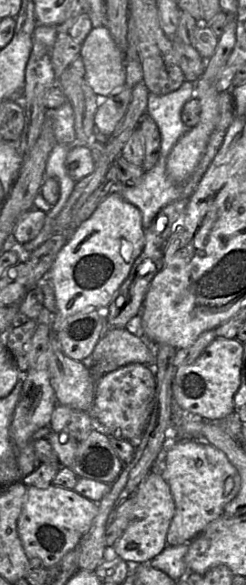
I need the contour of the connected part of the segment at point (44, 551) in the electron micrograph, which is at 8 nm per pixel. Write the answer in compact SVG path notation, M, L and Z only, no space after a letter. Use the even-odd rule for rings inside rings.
M50 485L47 488L27 487L17 530L29 559L39 558L43 567L51 568L68 552L78 547L90 530L99 511L98 503L80 495L74 489Z

